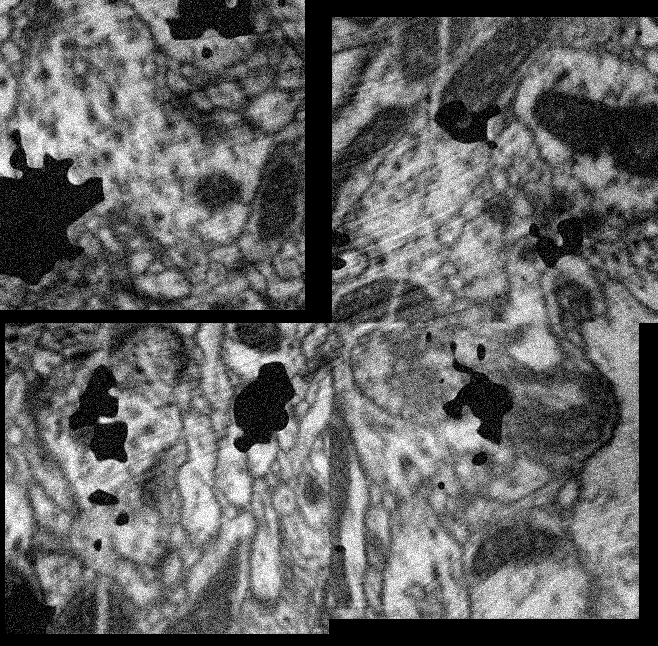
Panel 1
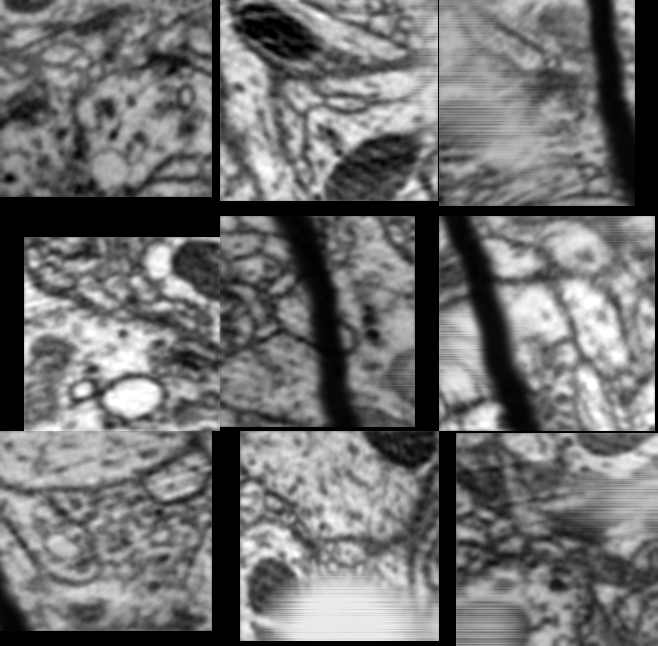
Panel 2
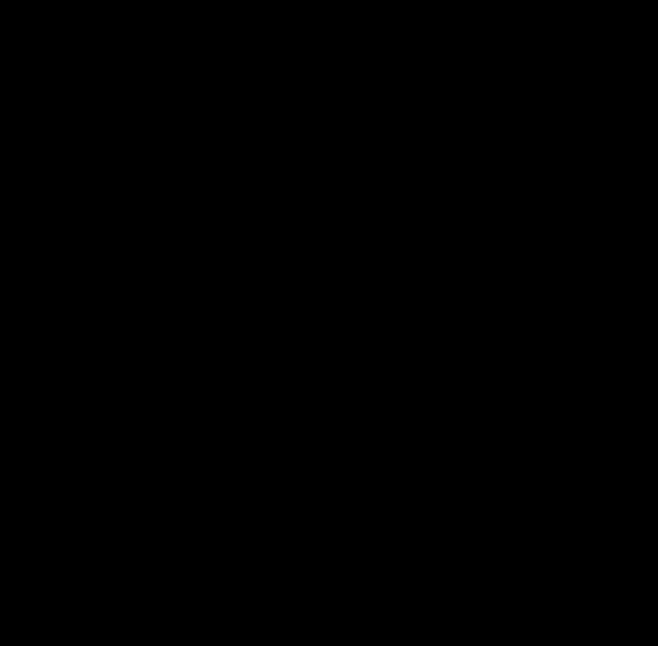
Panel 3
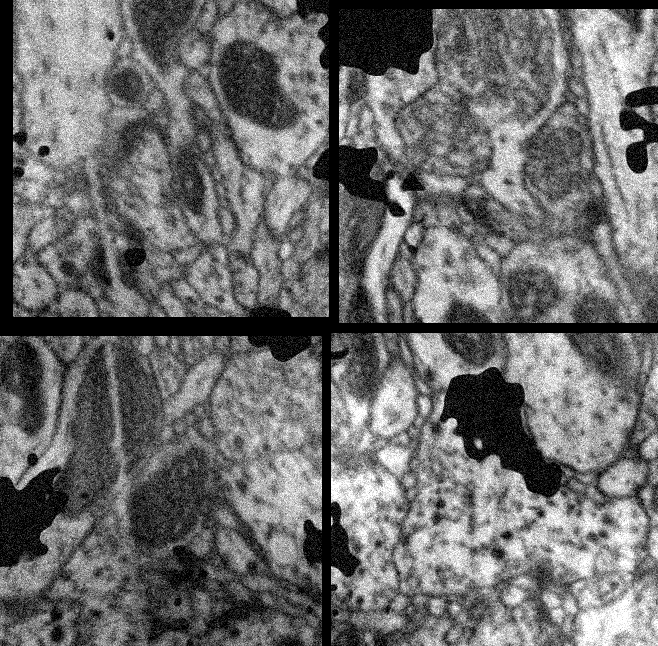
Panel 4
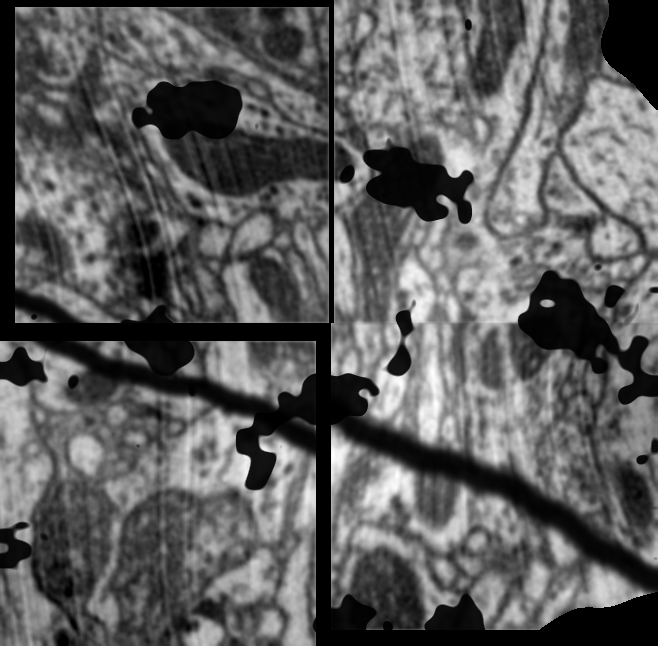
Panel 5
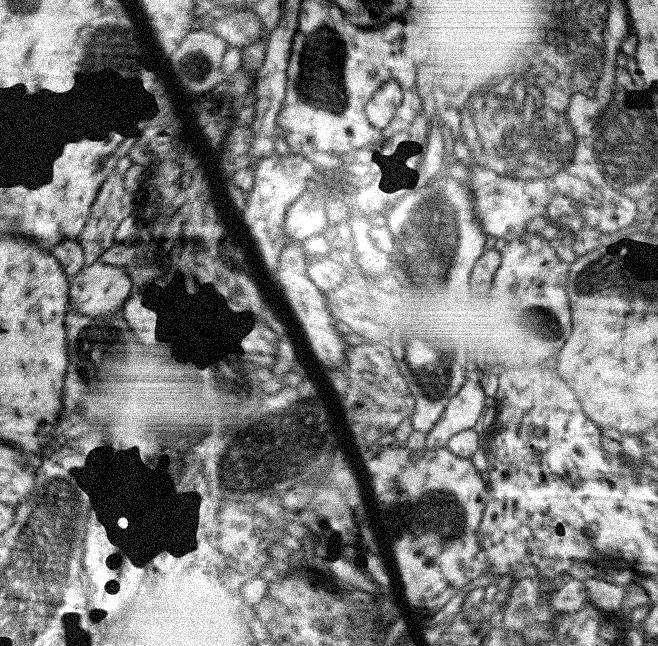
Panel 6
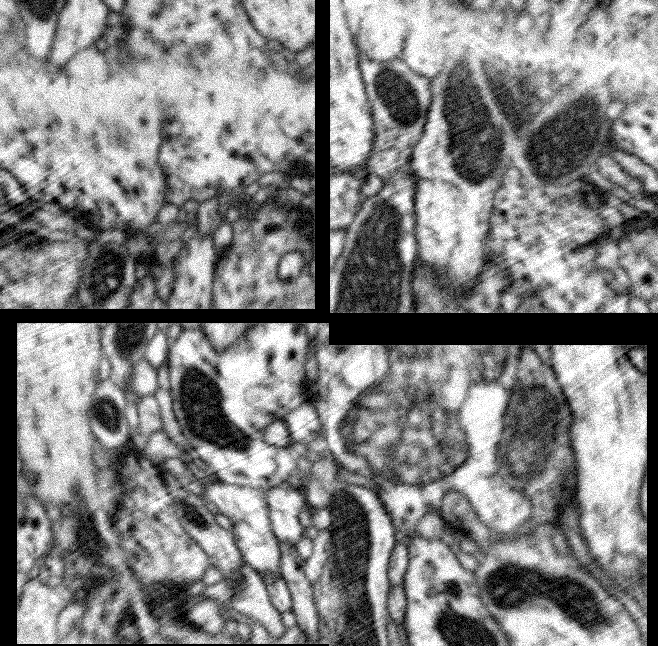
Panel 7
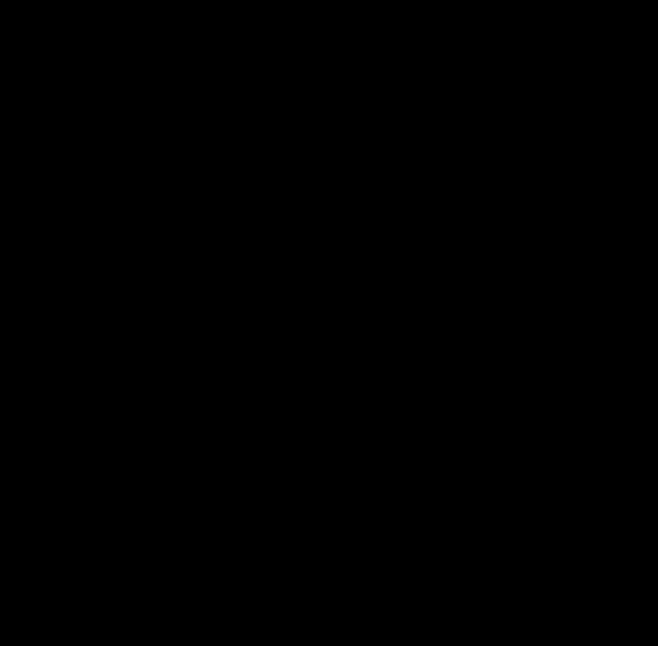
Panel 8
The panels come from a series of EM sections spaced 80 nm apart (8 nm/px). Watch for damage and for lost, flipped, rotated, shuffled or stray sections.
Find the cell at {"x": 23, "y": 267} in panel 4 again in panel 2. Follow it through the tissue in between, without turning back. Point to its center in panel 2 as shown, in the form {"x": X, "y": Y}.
{"x": 178, "y": 481}

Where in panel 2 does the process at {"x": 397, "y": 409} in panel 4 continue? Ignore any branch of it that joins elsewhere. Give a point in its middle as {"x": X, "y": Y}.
{"x": 456, "y": 388}

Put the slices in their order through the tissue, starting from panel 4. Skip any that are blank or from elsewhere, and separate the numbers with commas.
4, 7, 6, 1, 5, 2

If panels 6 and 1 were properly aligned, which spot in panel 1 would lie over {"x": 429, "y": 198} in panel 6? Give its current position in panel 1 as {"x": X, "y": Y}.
{"x": 333, "y": 411}

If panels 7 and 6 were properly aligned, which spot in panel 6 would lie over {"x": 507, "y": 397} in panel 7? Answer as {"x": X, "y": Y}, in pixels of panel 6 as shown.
{"x": 607, "y": 111}

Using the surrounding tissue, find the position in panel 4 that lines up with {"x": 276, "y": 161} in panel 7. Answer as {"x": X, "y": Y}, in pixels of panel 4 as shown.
{"x": 518, "y": 566}

